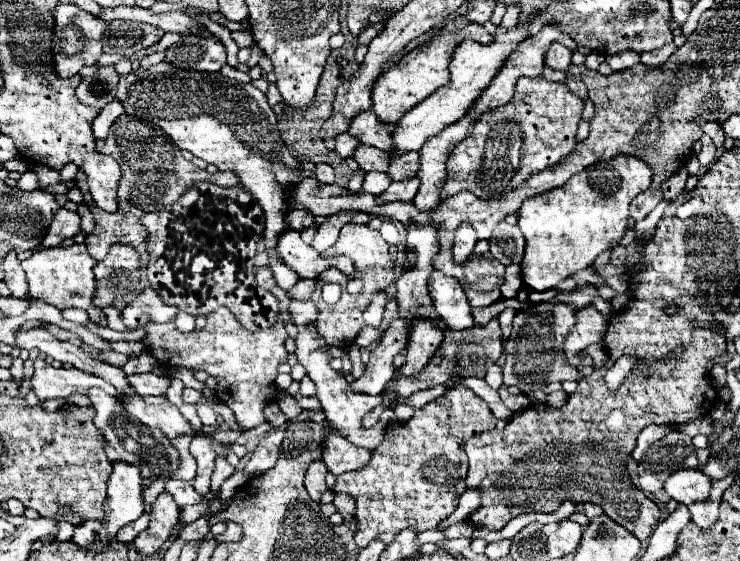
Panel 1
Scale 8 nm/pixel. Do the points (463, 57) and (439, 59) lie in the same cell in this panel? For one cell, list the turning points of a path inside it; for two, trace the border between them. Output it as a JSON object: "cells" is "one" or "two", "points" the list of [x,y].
{"cells":"two","points":[[427,97],[449,82],[448,66],[450,65],[452,54],[460,42],[472,39],[479,43],[490,43],[492,36]]}

